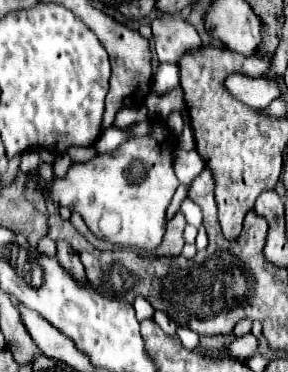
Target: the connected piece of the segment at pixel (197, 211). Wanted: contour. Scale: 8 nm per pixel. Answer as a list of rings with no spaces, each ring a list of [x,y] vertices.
[[[186,197],[180,207],[180,211],[184,214],[186,222],[199,228],[202,225],[202,211],[193,201]]]

